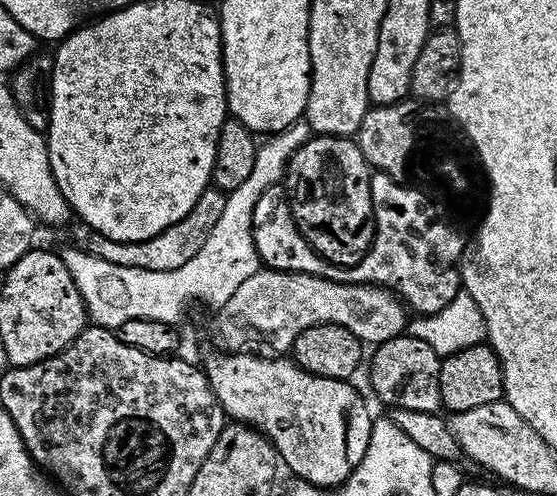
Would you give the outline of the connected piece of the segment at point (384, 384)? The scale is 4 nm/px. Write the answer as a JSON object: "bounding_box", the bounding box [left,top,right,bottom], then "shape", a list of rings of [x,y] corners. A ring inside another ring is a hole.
{"bounding_box":[371,332,441,413],"shape":[[[409,332],[398,334],[374,347],[375,355],[371,358],[371,390],[387,405],[387,408],[400,406],[413,412],[440,413],[441,384],[439,383],[439,363],[441,356],[417,340]]]}

